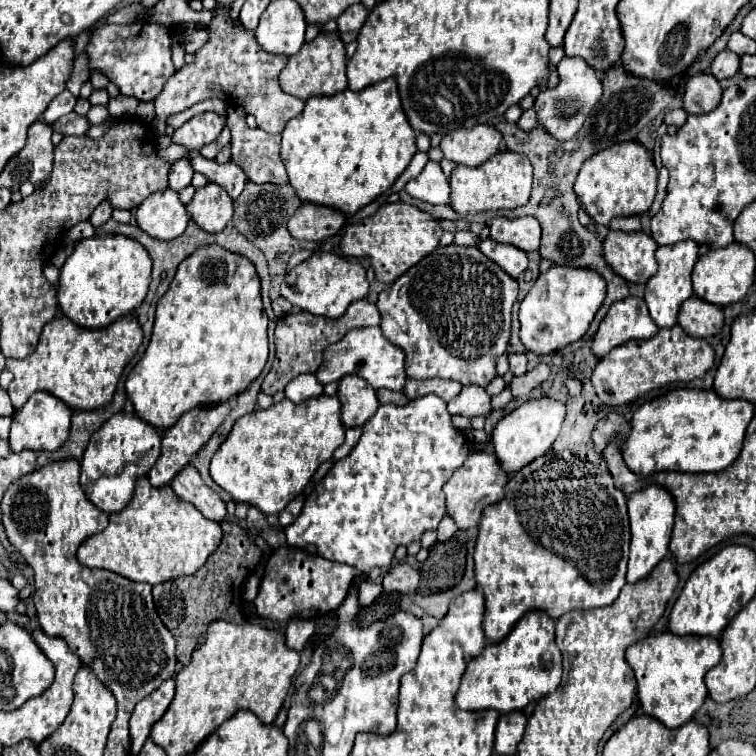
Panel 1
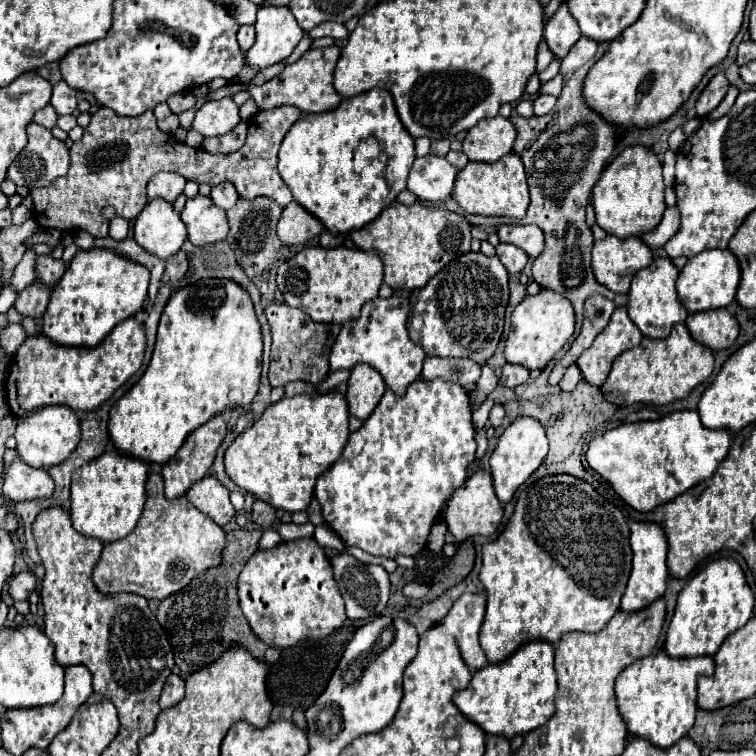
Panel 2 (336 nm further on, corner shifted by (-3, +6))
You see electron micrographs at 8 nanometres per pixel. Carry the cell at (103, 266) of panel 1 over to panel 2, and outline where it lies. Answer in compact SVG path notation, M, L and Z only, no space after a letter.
M80 250L54 286L42 316L42 334L58 346L98 346L116 324L134 316L148 294L150 272L106 250Z

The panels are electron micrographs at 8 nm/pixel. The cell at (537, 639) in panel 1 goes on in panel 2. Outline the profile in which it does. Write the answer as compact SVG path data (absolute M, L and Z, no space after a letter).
M534 640L520 646L506 662L488 664L480 672L474 672L470 686L456 692L452 702L464 718L478 724L486 734L512 740L514 736L528 734L530 730L536 730L548 722L548 718L554 714L554 694L554 646Z

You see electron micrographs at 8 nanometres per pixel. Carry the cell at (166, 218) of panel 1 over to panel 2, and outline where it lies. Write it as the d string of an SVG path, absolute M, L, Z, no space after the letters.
M150 200L136 218L134 240L152 256L166 260L182 248L186 240L186 226L172 204L166 204L164 200Z

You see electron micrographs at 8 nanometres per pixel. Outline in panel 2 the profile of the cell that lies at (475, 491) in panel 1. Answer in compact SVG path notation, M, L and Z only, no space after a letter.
M478 470L472 478L468 478L448 500L446 512L444 512L444 520L448 524L450 534L456 538L456 542L464 542L470 536L490 536L498 530L500 520L502 520L502 504L498 502L494 488L492 488L492 476L484 470Z

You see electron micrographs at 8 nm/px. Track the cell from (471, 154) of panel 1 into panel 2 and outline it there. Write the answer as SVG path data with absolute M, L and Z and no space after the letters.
M484 118L468 130L464 138L464 154L472 162L496 162L512 152L516 128L508 118Z

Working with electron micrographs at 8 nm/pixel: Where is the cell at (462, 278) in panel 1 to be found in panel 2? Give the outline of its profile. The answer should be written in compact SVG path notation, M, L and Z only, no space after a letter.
M468 252L452 260L448 268L442 268L424 288L414 290L410 304L424 320L414 340L428 356L466 356L478 364L486 364L502 336L504 310L508 304L508 272L498 256L488 258Z

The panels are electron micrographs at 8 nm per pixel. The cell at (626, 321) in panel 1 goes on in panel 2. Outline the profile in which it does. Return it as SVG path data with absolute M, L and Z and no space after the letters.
M616 308L608 326L594 338L592 346L584 350L576 362L582 378L592 386L602 386L608 378L610 366L616 356L638 346L642 340L642 332L630 324L626 316L626 308Z

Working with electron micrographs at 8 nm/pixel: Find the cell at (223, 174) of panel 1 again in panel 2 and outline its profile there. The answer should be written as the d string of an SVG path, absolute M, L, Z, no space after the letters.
M218 184L212 188L212 194L210 194L212 202L222 208L222 210L230 210L236 200L238 200L238 194L234 192L234 186L232 184Z

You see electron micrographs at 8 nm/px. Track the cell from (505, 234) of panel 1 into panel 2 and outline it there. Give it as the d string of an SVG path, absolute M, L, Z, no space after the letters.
M500 226L498 238L500 242L522 248L532 258L538 258L544 248L544 236L538 226Z

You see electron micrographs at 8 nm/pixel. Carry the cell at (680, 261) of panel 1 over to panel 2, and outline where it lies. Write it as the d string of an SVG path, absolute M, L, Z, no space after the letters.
M656 258L648 268L642 268L636 272L632 286L628 290L626 310L628 310L630 320L638 326L638 330L644 336L662 340L670 334L674 324L686 320L688 312L676 296L676 286L674 286L676 278L678 278L678 268L672 264L670 258Z

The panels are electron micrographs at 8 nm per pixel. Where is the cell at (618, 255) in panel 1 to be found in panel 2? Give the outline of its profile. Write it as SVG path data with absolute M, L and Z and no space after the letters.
M606 236L594 242L592 248L592 272L596 280L612 292L626 294L634 274L652 264L652 250L632 236L620 240L616 236Z

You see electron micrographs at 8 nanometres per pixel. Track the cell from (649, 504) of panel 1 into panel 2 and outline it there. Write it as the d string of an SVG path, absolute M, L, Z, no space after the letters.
M634 522L630 526L630 546L632 546L632 574L628 578L628 588L622 596L620 610L622 612L640 612L648 608L648 604L656 602L666 592L666 580L668 580L668 568L666 568L666 536L662 536L662 528L658 524L644 524Z

